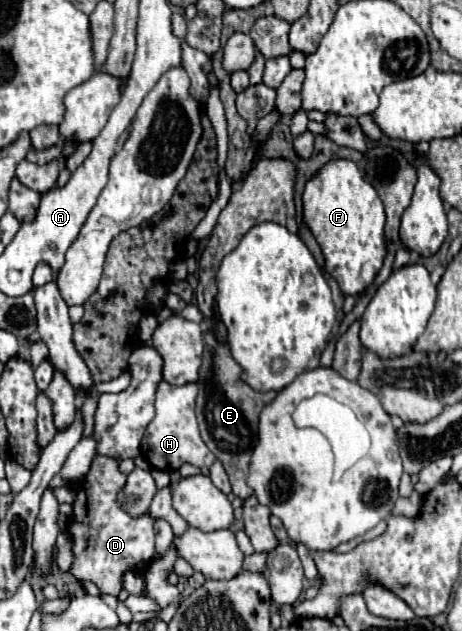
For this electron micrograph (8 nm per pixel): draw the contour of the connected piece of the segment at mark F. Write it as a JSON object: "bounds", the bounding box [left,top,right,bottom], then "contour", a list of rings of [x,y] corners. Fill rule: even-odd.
{"bounds":[303,159,387,295],"contour":[[[335,159],[329,161],[307,185],[305,185],[305,193],[303,193],[303,221],[309,227],[309,231],[313,233],[313,237],[317,239],[323,259],[325,259],[325,271],[337,281],[337,285],[341,287],[343,295],[361,295],[371,281],[375,279],[375,275],[379,273],[379,269],[383,267],[383,259],[387,255],[387,247],[385,247],[385,209],[383,209],[383,201],[377,197],[377,191],[363,181],[363,175],[359,173],[357,165],[353,161],[345,161],[345,159]]]}

